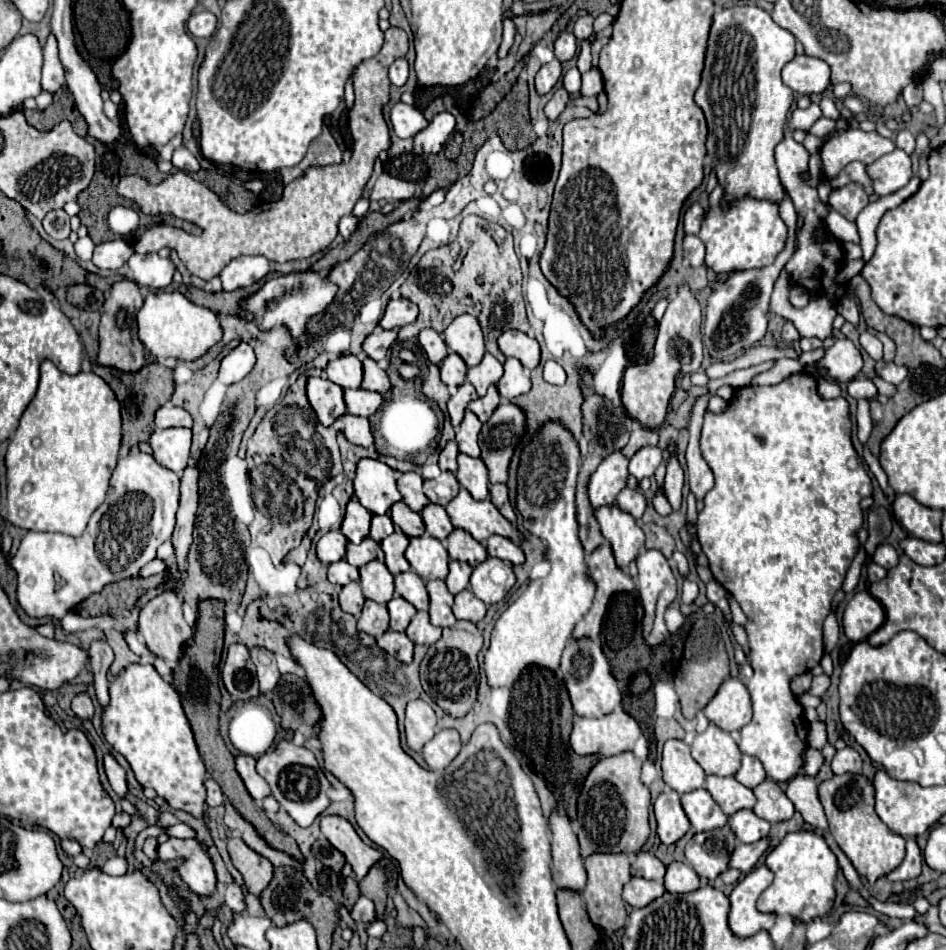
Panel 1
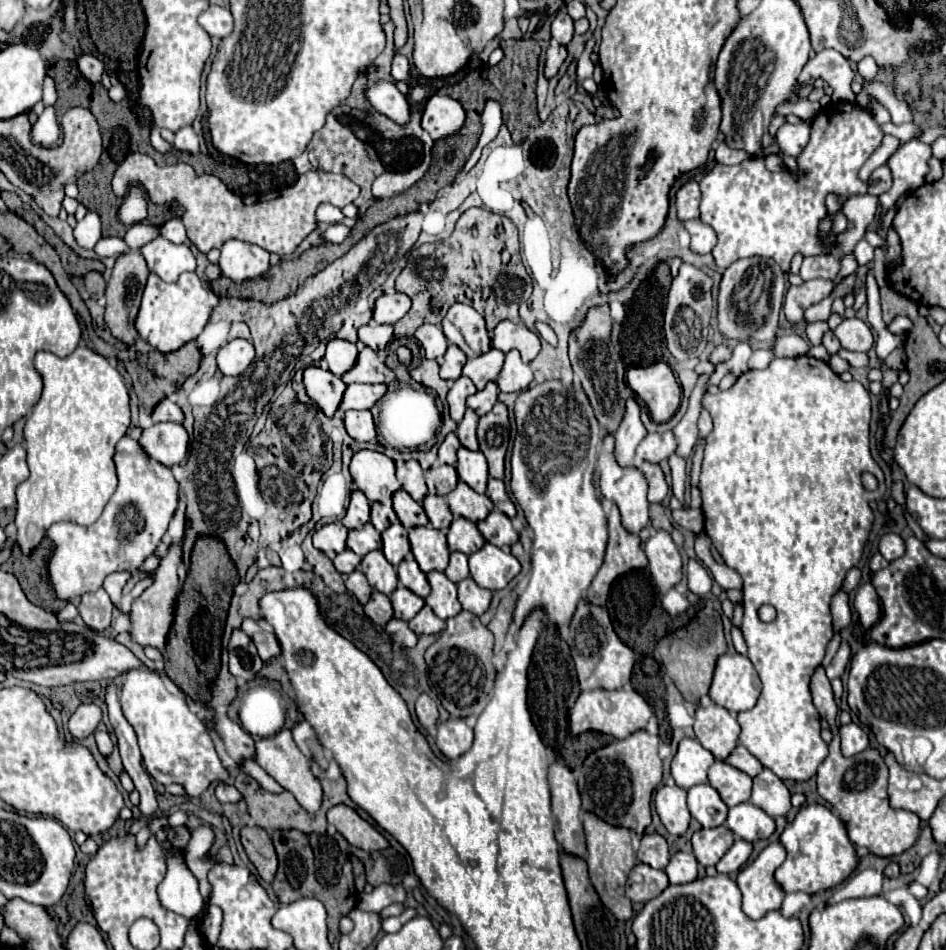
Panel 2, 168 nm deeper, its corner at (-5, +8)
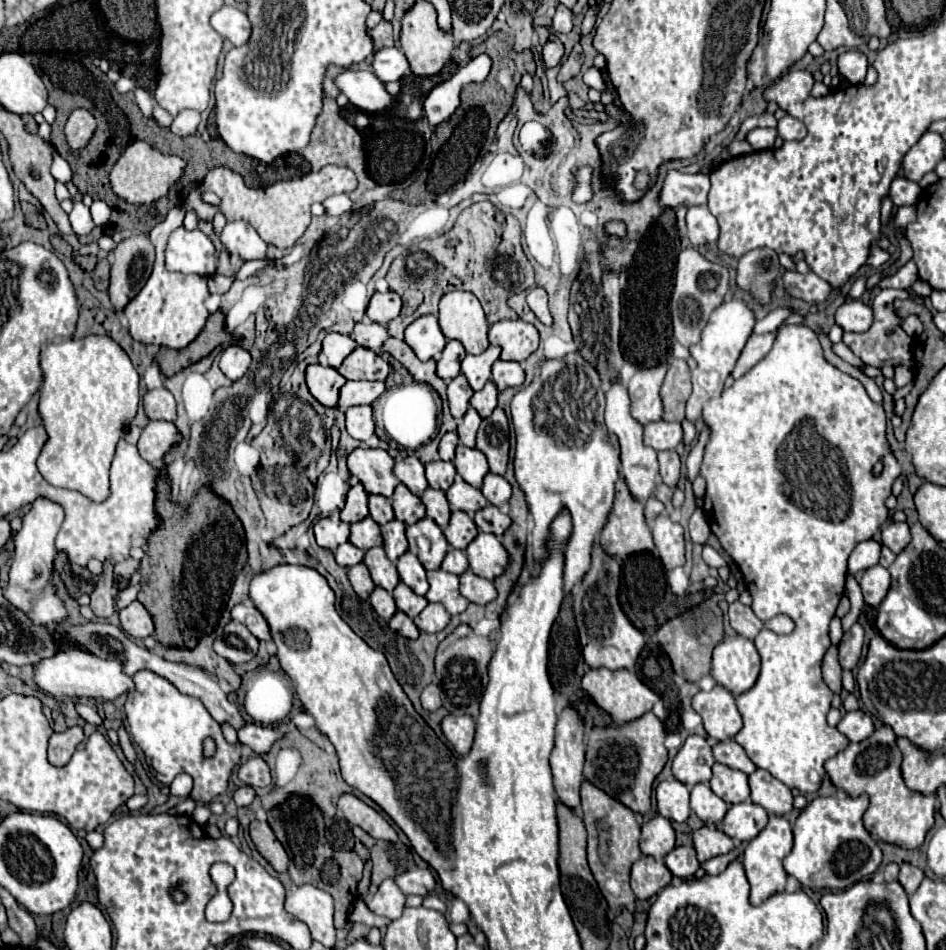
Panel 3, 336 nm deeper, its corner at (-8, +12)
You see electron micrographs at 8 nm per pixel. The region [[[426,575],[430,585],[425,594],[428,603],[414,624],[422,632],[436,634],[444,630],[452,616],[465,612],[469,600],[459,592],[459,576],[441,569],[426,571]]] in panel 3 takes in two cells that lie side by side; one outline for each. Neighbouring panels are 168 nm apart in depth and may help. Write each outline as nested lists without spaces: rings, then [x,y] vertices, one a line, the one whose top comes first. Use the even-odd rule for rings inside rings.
[[[441,569],[426,571],[429,591],[425,594],[428,603],[443,604],[449,615],[456,616],[465,612],[469,600],[459,592],[459,576]]]
[[[427,603],[419,616],[415,617],[414,624],[422,632],[436,634],[444,630],[450,622],[451,616],[443,604]]]

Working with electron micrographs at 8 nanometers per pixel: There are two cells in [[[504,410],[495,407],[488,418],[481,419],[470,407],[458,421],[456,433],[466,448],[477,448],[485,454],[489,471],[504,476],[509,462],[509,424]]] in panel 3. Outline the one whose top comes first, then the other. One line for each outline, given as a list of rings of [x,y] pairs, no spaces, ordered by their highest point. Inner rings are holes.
[[[470,407],[463,419],[458,421],[456,433],[460,443],[466,448],[476,447],[476,434],[482,422],[481,416],[478,415],[475,408]]]
[[[495,407],[488,418],[482,419],[476,434],[476,448],[485,454],[489,471],[504,476],[509,462],[509,424],[504,410]]]

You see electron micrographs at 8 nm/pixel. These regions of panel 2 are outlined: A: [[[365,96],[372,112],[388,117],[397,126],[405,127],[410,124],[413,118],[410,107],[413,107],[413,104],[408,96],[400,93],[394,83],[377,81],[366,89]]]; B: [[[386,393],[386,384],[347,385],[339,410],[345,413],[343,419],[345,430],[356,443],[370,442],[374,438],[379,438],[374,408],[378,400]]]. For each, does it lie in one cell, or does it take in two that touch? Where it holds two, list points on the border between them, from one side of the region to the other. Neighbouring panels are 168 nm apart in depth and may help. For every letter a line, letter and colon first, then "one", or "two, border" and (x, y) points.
A: one
B: two, border (373, 410), (370, 408), (351, 408), (345, 413)

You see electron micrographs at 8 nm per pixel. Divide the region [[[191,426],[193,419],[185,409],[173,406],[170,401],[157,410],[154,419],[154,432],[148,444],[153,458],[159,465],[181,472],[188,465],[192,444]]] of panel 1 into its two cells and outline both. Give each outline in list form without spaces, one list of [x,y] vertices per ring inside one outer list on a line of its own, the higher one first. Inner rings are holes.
[[[170,401],[157,410],[154,419],[156,429],[182,427],[191,429],[193,419],[185,409],[173,406]]]
[[[155,428],[148,441],[153,458],[159,465],[173,472],[185,470],[191,458],[191,435],[189,428]]]

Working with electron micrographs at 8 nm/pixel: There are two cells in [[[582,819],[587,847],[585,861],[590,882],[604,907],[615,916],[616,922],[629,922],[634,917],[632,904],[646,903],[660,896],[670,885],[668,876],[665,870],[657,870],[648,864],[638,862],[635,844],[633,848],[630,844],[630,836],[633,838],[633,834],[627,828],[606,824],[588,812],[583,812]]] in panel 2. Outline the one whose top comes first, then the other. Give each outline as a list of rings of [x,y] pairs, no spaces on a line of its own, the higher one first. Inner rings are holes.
[[[583,812],[582,819],[587,847],[585,861],[590,882],[604,907],[615,916],[616,922],[619,923],[619,920],[624,920],[622,923],[629,922],[634,917],[633,902],[625,894],[625,884],[630,870],[638,863],[635,844],[633,848],[630,844],[630,836],[633,838],[633,834],[627,828],[606,824],[588,812]]]
[[[638,862],[627,876],[625,894],[633,903],[646,903],[660,896],[669,885],[665,870],[657,870]]]

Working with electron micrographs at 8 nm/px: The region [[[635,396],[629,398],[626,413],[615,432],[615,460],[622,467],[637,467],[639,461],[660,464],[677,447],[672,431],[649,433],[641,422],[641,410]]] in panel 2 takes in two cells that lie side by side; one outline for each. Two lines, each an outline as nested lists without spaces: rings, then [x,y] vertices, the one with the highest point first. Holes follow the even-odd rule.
[[[635,396],[629,398],[622,423],[615,432],[614,454],[619,466],[637,467],[636,447],[649,433],[641,422],[640,409]]]
[[[672,431],[661,433],[648,433],[642,442],[636,447],[636,461],[646,461],[646,463],[660,464],[673,453],[677,443]]]

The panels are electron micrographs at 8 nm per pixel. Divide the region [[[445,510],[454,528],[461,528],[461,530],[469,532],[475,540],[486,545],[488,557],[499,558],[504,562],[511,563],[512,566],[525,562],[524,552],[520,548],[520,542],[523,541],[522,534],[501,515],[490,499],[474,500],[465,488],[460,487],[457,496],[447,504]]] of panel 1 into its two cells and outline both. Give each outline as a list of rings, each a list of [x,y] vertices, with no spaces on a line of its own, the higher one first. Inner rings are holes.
[[[460,487],[457,496],[447,504],[445,510],[454,528],[469,532],[481,544],[486,545],[486,540],[493,535],[523,541],[520,531],[501,515],[490,499],[474,500],[463,487]]]
[[[493,535],[486,540],[486,549],[488,557],[499,558],[504,562],[511,563],[512,566],[525,562],[524,552],[517,540]]]

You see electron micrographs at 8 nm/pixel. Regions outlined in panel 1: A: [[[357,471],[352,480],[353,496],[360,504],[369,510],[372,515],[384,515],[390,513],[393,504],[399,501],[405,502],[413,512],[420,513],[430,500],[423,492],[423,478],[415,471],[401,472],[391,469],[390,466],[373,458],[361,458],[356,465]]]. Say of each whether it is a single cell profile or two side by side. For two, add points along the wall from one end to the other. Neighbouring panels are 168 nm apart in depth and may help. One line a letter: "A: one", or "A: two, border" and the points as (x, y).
A: two, border (395, 470), (393, 477), (402, 500)

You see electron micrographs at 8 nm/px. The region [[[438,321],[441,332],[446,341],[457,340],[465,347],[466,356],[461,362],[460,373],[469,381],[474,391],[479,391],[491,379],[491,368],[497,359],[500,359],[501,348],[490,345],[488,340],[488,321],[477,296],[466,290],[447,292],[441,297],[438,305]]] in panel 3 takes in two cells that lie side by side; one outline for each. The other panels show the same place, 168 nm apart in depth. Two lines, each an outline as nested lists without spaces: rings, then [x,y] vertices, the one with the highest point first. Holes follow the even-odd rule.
[[[455,289],[442,296],[438,321],[446,341],[457,340],[466,353],[482,354],[490,346],[486,314],[471,292]]]
[[[490,345],[482,354],[466,353],[461,362],[460,373],[469,381],[469,386],[474,391],[479,391],[491,379],[491,368],[497,359],[500,359],[501,348]]]

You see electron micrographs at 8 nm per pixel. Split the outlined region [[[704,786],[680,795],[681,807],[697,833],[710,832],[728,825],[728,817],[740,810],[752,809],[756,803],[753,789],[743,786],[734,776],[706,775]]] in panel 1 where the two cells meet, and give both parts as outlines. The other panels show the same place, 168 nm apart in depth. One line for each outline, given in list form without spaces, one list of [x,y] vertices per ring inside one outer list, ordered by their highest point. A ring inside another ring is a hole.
[[[706,775],[705,788],[726,816],[744,809],[752,809],[756,803],[753,789],[743,786],[734,776]]]
[[[706,788],[686,792],[680,795],[680,801],[691,827],[697,833],[710,832],[728,825],[728,816],[714,803]]]

